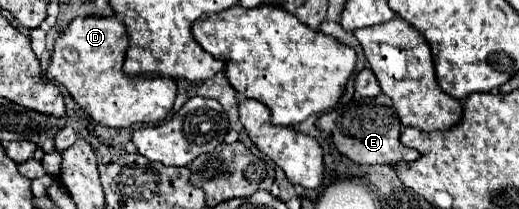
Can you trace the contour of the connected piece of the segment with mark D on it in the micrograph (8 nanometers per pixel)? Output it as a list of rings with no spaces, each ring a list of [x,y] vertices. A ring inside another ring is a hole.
[[[77,17],[57,37],[45,75],[49,81],[61,83],[95,123],[119,129],[131,125],[159,125],[173,109],[177,95],[175,81],[171,77],[127,77],[121,71],[127,47],[127,29],[117,17]]]

